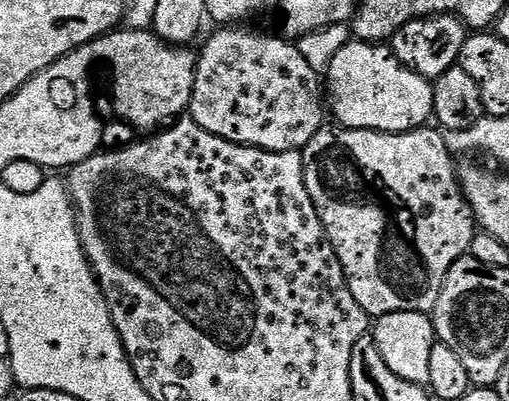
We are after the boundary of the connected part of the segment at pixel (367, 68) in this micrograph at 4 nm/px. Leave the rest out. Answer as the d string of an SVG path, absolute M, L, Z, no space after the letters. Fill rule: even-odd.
M352 39L344 47L340 47L340 51L336 51L336 55L332 59L332 63L326 68L324 74L324 89L328 94L328 109L334 112L334 117L339 126L343 129L371 129L372 131L380 131L381 133L407 133L413 129L423 128L434 116L434 86L427 78L416 75L416 71L412 71L408 67L404 67L404 63L400 63L400 59L396 59L394 50L382 43L371 43L368 41L359 41Z

